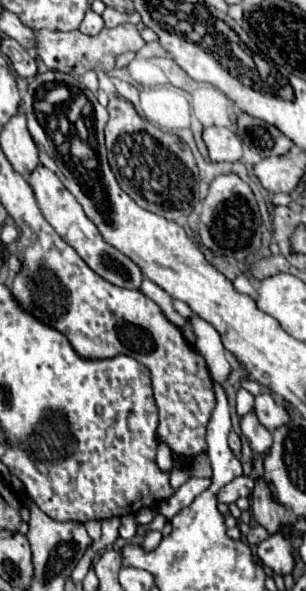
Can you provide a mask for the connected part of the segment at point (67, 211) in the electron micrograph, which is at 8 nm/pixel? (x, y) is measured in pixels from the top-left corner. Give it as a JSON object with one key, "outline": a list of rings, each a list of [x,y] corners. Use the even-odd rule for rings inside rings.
{"outline":[[[38,167],[30,177],[28,177],[28,183],[30,187],[34,189],[34,195],[38,199],[38,205],[40,205],[40,211],[42,215],[46,217],[46,221],[56,229],[56,233],[70,245],[76,249],[76,253],[86,261],[86,265],[100,277],[104,277],[108,283],[116,285],[116,287],[122,287],[122,289],[140,289],[140,283],[142,283],[142,271],[140,267],[124,257],[124,253],[120,253],[118,249],[114,249],[112,245],[108,245],[96,225],[84,215],[80,203],[72,197],[72,193],[60,183],[60,179],[48,171],[46,167]]]}

